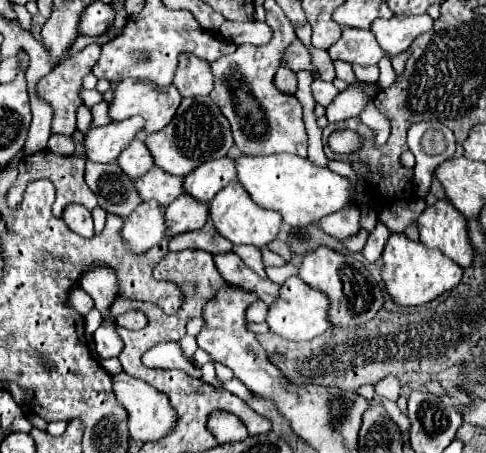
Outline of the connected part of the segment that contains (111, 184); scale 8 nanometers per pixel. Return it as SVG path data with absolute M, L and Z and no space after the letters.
M87 160L85 182L95 192L99 206L111 214L125 218L141 202L139 192L135 192L135 182L123 174L117 162L97 164Z

